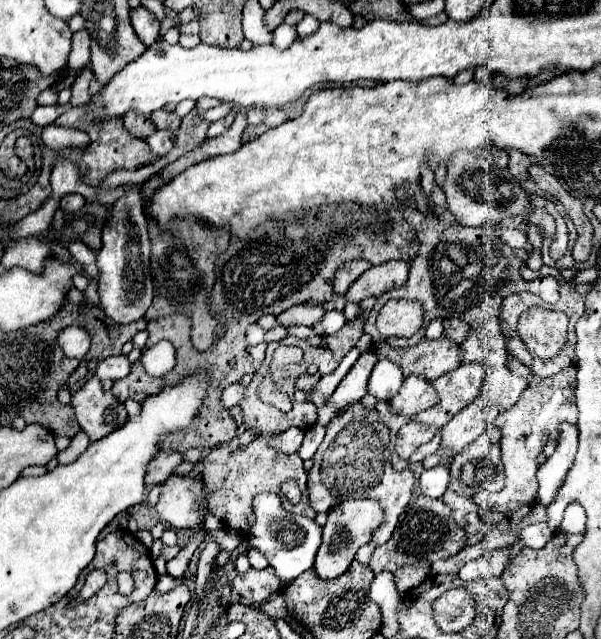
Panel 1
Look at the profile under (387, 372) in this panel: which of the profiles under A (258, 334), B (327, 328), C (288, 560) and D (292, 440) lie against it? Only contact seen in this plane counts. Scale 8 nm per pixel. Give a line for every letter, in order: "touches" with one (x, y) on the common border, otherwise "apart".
A: apart
B: apart
C: apart
D: apart

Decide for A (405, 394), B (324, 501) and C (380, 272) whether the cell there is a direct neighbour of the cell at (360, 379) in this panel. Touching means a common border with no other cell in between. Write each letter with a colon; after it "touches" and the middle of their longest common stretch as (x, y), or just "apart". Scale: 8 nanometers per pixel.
A: apart
B: touches (342, 411)
C: apart

